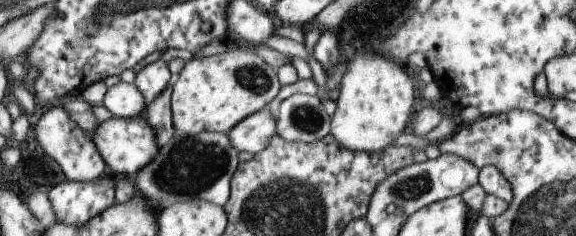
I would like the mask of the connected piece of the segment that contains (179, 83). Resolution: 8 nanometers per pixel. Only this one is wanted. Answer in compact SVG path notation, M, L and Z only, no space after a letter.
M236 49L190 60L173 81L171 92L173 123L176 129L191 135L204 131L230 132L241 120L267 107L268 103L278 96L282 87L275 68L266 64L260 56L252 51Z

